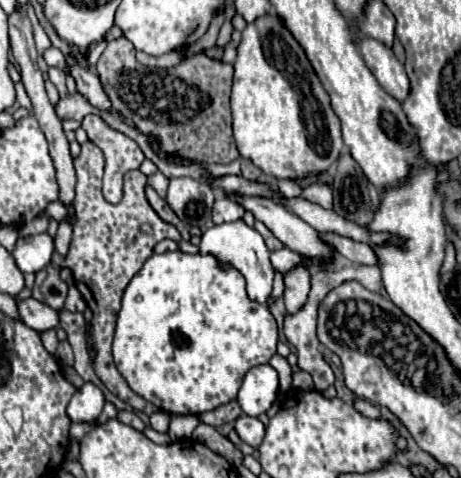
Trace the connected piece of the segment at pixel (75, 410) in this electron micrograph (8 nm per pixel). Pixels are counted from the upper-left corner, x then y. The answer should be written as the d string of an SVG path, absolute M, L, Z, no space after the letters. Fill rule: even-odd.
M84 383L68 405L68 417L76 423L94 421L100 417L104 407L104 395L94 383Z

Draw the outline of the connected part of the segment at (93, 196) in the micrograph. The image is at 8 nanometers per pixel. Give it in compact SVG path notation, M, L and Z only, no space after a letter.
M86 141L82 145L82 153L74 159L74 169L76 169L76 223L74 223L74 233L72 233L72 243L70 249L64 257L60 257L58 251L52 255L52 263L56 267L66 267L72 271L76 289L82 293L86 303L92 309L92 321L90 327L86 329L86 343L88 351L96 351L92 359L92 367L96 375L102 379L102 383L118 395L122 401L132 405L138 411L144 411L146 415L156 413L158 409L136 395L126 379L118 373L114 361L112 361L112 337L114 337L114 327L116 327L116 315L120 311L120 301L124 295L124 289L128 287L130 279L142 269L142 263L154 253L154 247L162 239L172 239L180 241L180 233L174 225L162 221L158 213L150 207L144 187L146 187L146 175L138 169L128 171L124 175L124 197L118 205L110 205L102 197L102 173L104 173L104 155L102 149L96 147L94 143Z

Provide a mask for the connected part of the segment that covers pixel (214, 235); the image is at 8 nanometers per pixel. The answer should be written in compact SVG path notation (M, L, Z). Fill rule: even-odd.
M244 221L234 223L222 223L214 225L208 231L202 233L200 241L200 253L202 255L214 255L222 267L234 267L238 269L246 279L246 291L252 301L258 301L260 305L266 305L272 293L272 281L274 281L274 267L270 267L270 249L266 247L262 235L248 227Z

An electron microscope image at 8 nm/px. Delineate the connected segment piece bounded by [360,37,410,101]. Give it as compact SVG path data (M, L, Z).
M362 37L360 53L378 83L386 89L386 93L390 93L398 101L404 101L410 91L410 83L402 63L394 57L392 49L384 43L378 43L376 39Z

